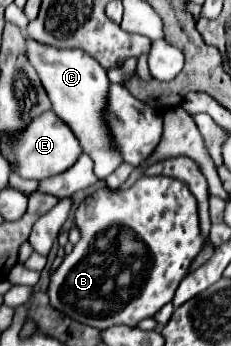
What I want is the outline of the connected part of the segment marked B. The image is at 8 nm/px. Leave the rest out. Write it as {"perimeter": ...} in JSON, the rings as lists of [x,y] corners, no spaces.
{"perimeter":[[[141,176],[123,192],[109,188],[97,190],[77,208],[75,218],[83,236],[73,252],[65,256],[61,266],[51,272],[47,294],[55,310],[99,330],[115,324],[137,326],[139,320],[159,312],[171,302],[179,282],[187,276],[195,254],[199,254],[203,246],[195,196],[183,182],[167,176]]]}

